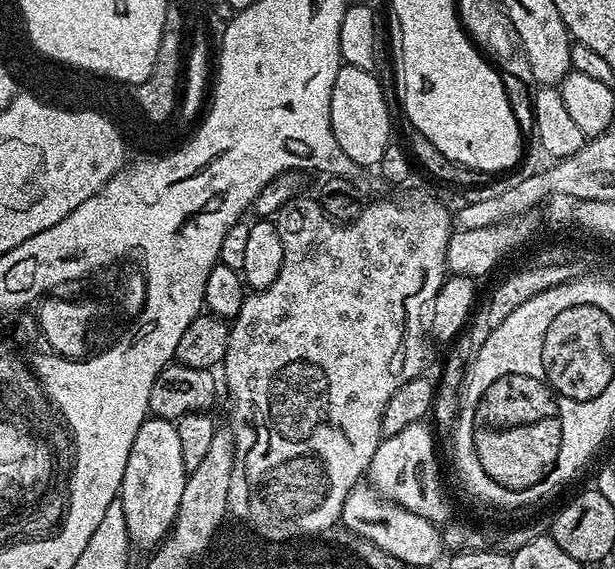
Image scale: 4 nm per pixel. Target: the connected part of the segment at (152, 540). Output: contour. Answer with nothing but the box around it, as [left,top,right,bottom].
[117,416,189,548]

